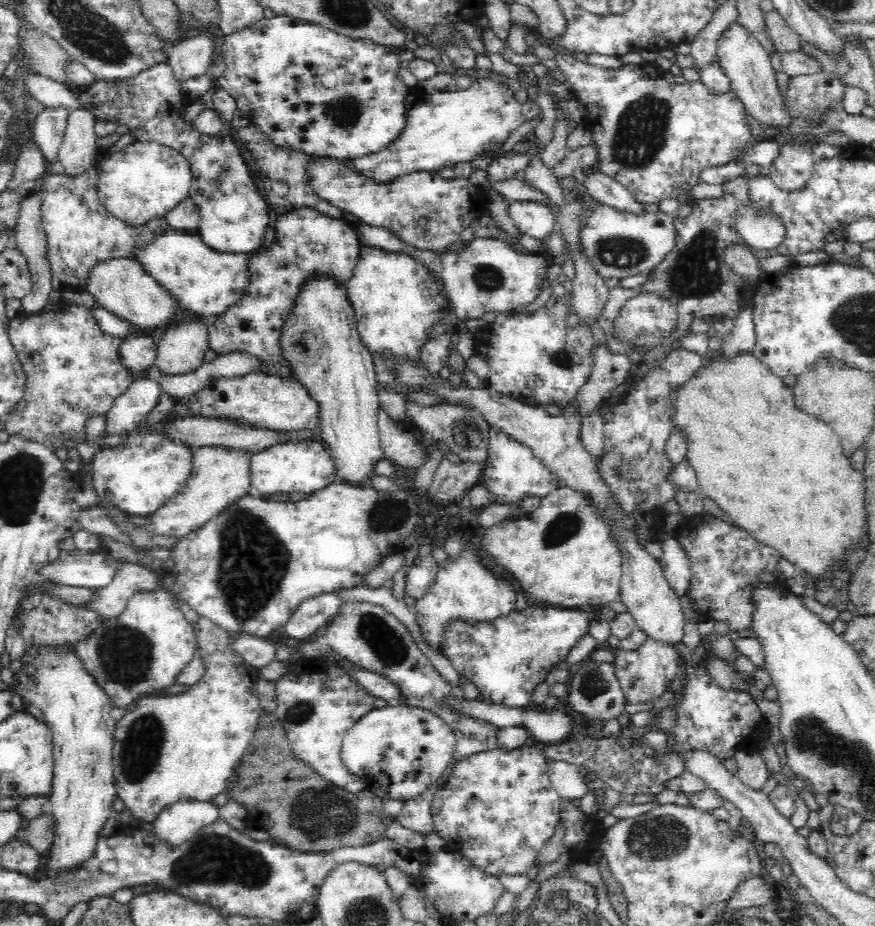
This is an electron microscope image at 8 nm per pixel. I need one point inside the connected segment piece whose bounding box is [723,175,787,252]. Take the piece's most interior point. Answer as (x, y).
(761, 229)

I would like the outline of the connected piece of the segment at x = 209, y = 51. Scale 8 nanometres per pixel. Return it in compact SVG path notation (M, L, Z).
M205 35L176 43L166 62L176 82L186 82L206 75L214 54L214 42Z

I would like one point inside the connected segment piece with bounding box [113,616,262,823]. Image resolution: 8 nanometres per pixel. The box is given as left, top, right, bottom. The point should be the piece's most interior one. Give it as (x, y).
(166, 748)

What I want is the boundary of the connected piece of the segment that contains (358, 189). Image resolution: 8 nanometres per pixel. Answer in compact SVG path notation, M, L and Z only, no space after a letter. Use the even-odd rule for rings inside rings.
M314 157L314 162L306 166L306 174L308 174L314 192L320 198L339 208L343 213L356 216L368 226L386 228L410 247L441 253L444 253L451 246L455 246L460 234L470 226L472 220L470 212L472 212L472 206L475 205L474 201L479 197L469 179L456 176L453 179L445 179L438 173L413 172L402 178L392 180L388 184L378 184L356 174L342 160L334 158Z

